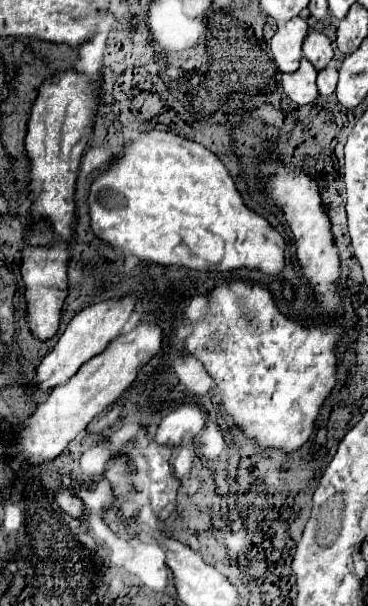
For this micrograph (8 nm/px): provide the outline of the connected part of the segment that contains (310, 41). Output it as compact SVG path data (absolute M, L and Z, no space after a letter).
M310 30L304 40L304 58L308 58L312 66L320 72L332 62L332 56L334 52L332 52L332 42L328 40L328 36L324 32Z

